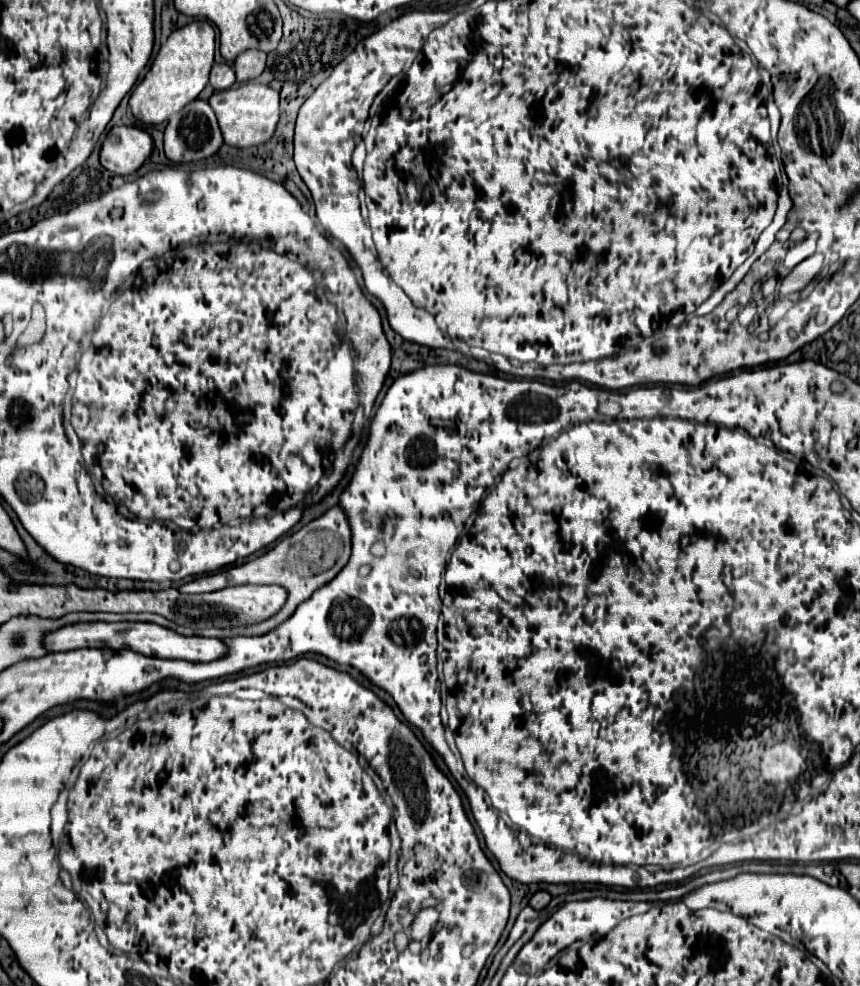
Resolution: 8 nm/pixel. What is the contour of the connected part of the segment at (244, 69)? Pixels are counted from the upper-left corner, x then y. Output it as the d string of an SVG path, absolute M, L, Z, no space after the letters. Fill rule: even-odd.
M247 49L245 53L241 53L233 63L235 73L237 73L237 81L245 83L245 81L259 77L265 69L265 61L267 61L267 53L263 53L263 51Z

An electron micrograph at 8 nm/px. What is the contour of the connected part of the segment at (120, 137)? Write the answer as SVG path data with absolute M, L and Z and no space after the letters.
M115 125L101 145L101 165L115 175L135 173L153 151L147 131L133 125Z

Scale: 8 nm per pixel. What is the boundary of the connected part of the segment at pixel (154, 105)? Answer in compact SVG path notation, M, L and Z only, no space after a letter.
M193 21L181 29L175 29L161 45L157 57L151 63L145 79L135 87L129 97L133 115L143 123L163 123L173 113L181 111L187 103L195 101L209 81L209 71L215 53L215 31L207 21Z

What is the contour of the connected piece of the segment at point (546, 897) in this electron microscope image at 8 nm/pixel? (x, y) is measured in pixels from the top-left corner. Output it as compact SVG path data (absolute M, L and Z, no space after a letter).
M537 891L533 897L531 897L531 901L529 901L529 905L533 907L533 909L537 909L537 911L541 911L541 909L545 909L547 905L549 905L549 901L551 901L551 895L547 893L547 891Z

